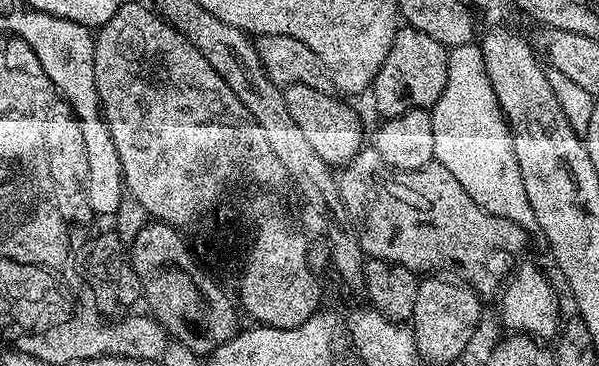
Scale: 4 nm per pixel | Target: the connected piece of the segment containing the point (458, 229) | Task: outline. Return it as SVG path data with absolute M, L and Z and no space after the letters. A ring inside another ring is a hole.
M367 145L364 146L362 151L355 154L348 163L343 164L337 175L337 184L341 197L341 205L345 205L347 219L351 222L351 228L355 231L355 236L361 245L364 256L373 259L384 259L397 265L405 265L405 269L416 273L450 273L456 280L462 281L467 286L472 287L480 297L488 297L487 295L491 294L494 296L504 286L505 277L510 276L513 271L513 263L511 267L511 255L515 255L518 251L523 251L527 247L529 235L528 232L523 230L523 227L513 221L509 221L505 217L497 217L493 213L481 209L481 205L477 205L473 201L473 197L469 197L469 193L465 193L465 189L461 189L461 181L457 181L457 177L453 177L453 173L449 173L449 169L445 169L445 165L434 161L426 163L421 170L408 175L403 173L388 173L386 170L381 169L379 155L375 152L374 146Z

